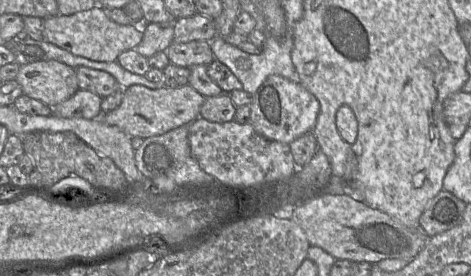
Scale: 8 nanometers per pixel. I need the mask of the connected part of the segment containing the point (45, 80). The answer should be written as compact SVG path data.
M40 60L22 65L16 80L23 94L51 108L79 90L75 69L56 60Z

